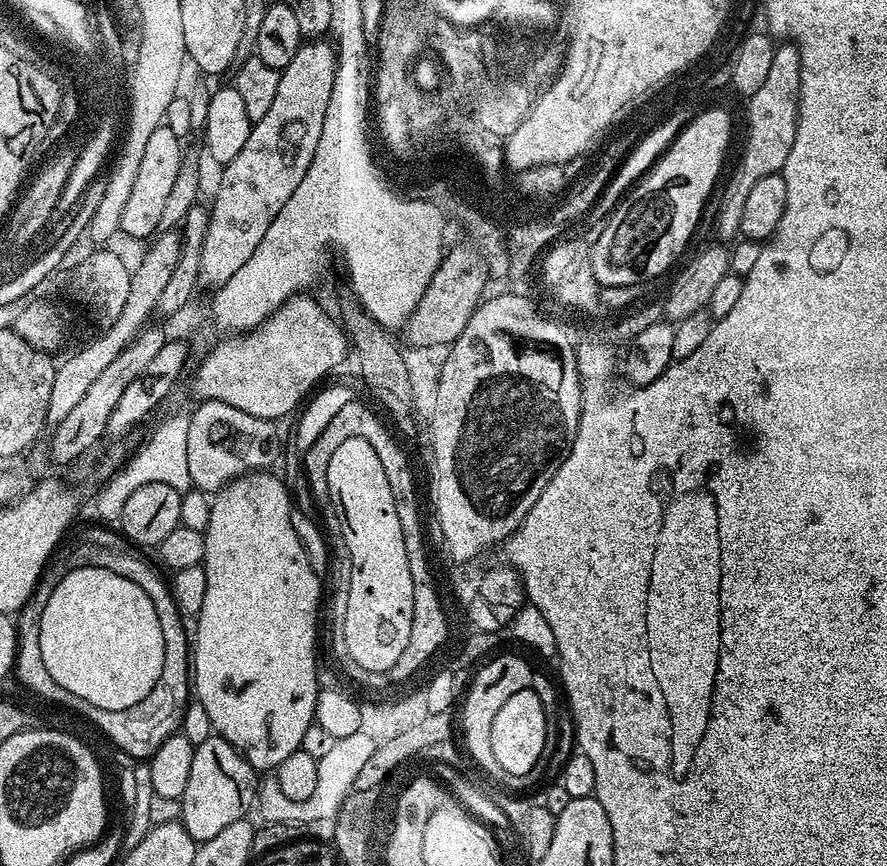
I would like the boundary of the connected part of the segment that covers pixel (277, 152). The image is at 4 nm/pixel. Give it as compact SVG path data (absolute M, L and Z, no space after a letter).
M316 38L300 45L298 54L294 54L294 62L282 69L278 78L278 94L274 94L274 103L266 118L255 121L250 130L250 138L246 138L246 146L238 153L234 162L223 165L220 185L214 188L214 196L228 196L228 202L238 206L232 215L232 224L236 224L236 232L240 236L256 236L256 232L265 235L270 230L270 222L286 206L286 198L298 190L302 178L306 178L306 170L310 170L310 162L314 158L314 150L318 150L318 138L322 138L322 122L326 118L326 110L332 106L334 90L334 74L336 73L337 49L328 45L324 38Z

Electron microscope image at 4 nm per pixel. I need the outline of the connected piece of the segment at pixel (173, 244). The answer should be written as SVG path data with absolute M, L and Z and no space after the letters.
M170 231L159 234L151 241L152 245L144 252L144 257L132 268L127 277L126 302L123 303L122 312L118 314L115 321L103 329L101 336L96 336L81 352L62 359L56 365L54 374L54 387L50 389L50 406L48 407L48 424L55 426L78 406L82 397L90 391L90 386L102 375L102 370L122 354L126 345L131 343L148 322L146 321L156 312L158 298L162 298L162 290L166 290L169 279L174 274L174 266L178 266L180 257L180 242L182 236L179 231Z

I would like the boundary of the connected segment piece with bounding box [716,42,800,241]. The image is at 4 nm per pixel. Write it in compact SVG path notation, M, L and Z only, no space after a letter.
M784 42L775 49L766 82L755 93L747 97L748 137L744 140L744 153L720 196L720 209L716 212L716 232L721 241L731 241L740 236L742 210L750 189L762 178L780 172L790 150L794 146L794 134L798 126L798 106L800 105L800 55L795 44Z

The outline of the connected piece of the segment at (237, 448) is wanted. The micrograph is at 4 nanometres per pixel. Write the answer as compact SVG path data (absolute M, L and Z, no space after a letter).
M205 400L197 403L192 416L187 417L188 433L186 434L186 466L190 470L192 488L201 488L204 492L215 494L225 488L232 480L245 476L248 472L259 472L271 469L276 460L276 428L270 420L254 418L254 414L246 414L246 410L234 410L234 406L226 406L226 402Z

